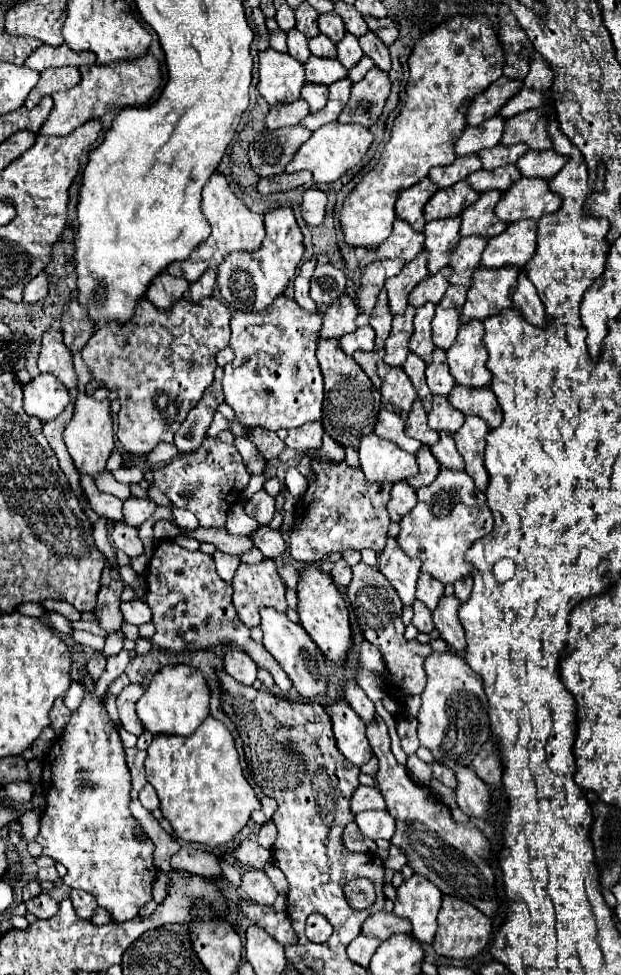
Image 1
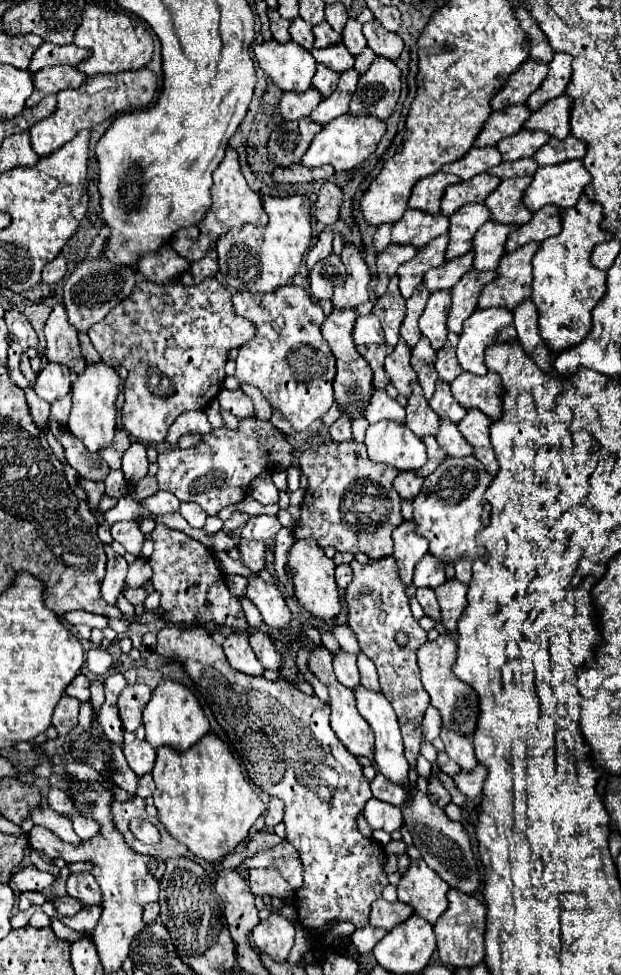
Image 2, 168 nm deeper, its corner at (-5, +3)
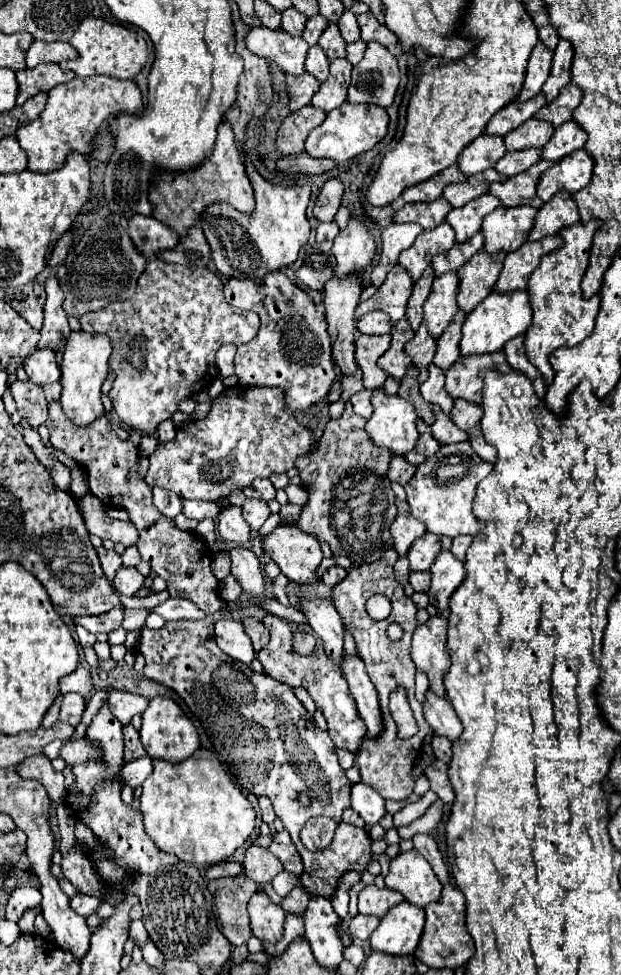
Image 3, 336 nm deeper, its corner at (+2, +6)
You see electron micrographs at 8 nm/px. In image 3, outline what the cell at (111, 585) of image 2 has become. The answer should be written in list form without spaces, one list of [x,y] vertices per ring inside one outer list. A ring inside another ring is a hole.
[[[98,547],[98,557],[100,557],[100,563],[102,563],[102,569],[104,569],[104,575],[106,577],[114,577],[116,571],[122,567],[122,561],[120,561],[120,555],[116,551],[108,551],[106,547]]]

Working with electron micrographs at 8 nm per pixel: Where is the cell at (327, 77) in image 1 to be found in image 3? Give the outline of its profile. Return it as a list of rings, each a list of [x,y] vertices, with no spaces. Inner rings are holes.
[[[328,23],[326,31],[320,35],[318,45],[322,47],[322,51],[326,53],[326,57],[330,61],[334,61],[338,57],[346,57],[346,43],[340,37],[340,31],[338,31],[338,25],[336,23]]]

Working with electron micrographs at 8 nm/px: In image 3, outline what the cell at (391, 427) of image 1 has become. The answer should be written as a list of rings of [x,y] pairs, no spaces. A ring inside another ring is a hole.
[[[364,389],[364,391],[360,391],[360,393],[356,393],[356,395],[352,397],[352,405],[354,405],[354,413],[356,413],[356,415],[360,415],[360,417],[364,417],[364,419],[368,419],[368,417],[372,415],[372,403],[370,403],[372,393],[374,393],[374,391]]]

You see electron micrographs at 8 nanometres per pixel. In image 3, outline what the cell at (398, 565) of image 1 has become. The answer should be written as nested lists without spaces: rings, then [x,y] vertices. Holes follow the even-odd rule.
[[[396,501],[396,507],[398,507],[398,515],[392,523],[390,533],[392,533],[392,539],[394,539],[394,549],[398,551],[400,557],[404,557],[408,553],[408,549],[412,547],[412,543],[426,533],[426,529],[424,529],[424,523],[416,521],[410,515],[408,503]]]

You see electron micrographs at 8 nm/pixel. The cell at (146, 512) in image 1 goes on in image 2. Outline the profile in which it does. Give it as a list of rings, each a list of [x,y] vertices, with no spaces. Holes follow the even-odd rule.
[[[159,490],[157,494],[153,494],[153,496],[149,496],[149,498],[145,500],[145,506],[147,506],[153,514],[157,514],[157,516],[177,512],[177,510],[179,510],[179,504],[181,504],[181,502],[179,502],[171,492],[165,492],[165,490]]]

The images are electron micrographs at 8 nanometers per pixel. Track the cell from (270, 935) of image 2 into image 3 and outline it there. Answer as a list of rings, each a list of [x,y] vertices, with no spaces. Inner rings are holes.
[[[254,893],[248,903],[250,931],[264,943],[278,943],[284,935],[284,909],[268,899],[266,893]]]

